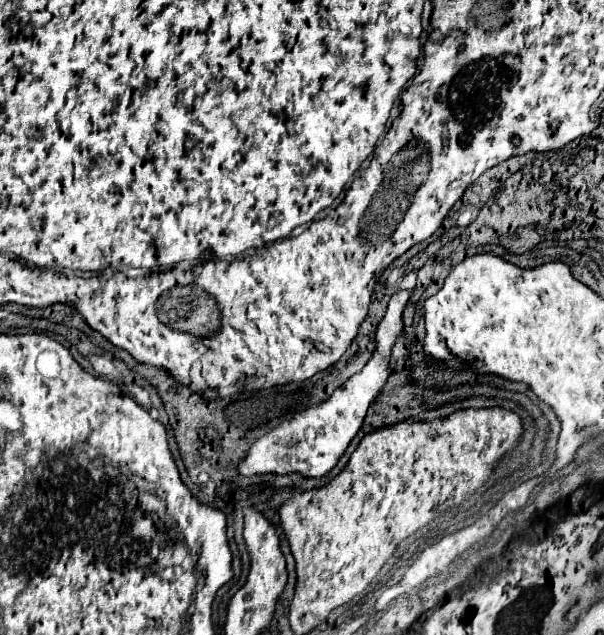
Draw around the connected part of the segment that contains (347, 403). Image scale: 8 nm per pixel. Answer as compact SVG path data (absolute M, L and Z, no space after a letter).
M397 291L387 307L387 315L377 327L377 349L369 363L363 367L361 373L355 373L351 379L347 379L341 387L333 391L331 397L327 397L323 403L311 405L289 419L281 421L275 429L271 429L267 435L259 437L253 447L247 451L247 455L241 459L237 471L243 477L253 477L253 475L291 475L291 473L301 473L303 477L315 477L321 479L325 477L339 461L339 457L345 453L349 447L351 439L357 435L357 431L363 425L363 419L367 415L367 409L375 395L383 389L389 371L389 357L395 341L401 337L403 331L403 321L401 313L403 307L409 299L409 291Z

